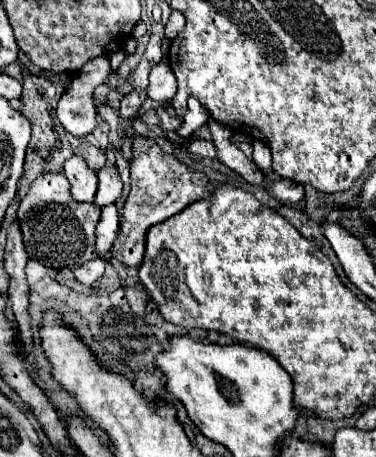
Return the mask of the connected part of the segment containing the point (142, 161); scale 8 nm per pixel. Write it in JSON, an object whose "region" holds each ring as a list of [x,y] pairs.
{"region":[[[136,138],[132,142],[132,160],[130,160],[130,180],[132,180],[132,190],[126,198],[126,204],[124,204],[124,220],[122,220],[122,226],[120,226],[120,232],[118,232],[118,238],[108,254],[108,260],[110,256],[118,258],[122,264],[126,266],[140,266],[142,262],[142,256],[144,256],[144,242],[146,242],[146,230],[152,226],[152,224],[158,224],[174,214],[178,214],[182,208],[186,208],[188,204],[192,204],[194,200],[200,200],[202,196],[208,196],[208,178],[200,172],[194,172],[190,168],[186,168],[184,164],[180,164],[174,156],[170,154],[162,154],[162,150],[158,148],[158,144],[154,140],[146,140],[146,138]]]}

